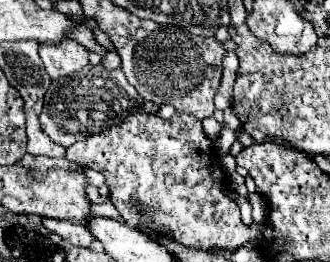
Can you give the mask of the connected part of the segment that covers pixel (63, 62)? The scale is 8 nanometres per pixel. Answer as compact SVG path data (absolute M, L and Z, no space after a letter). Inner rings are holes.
M76 40L62 42L62 46L42 46L40 58L52 80L70 76L88 64L88 50Z

